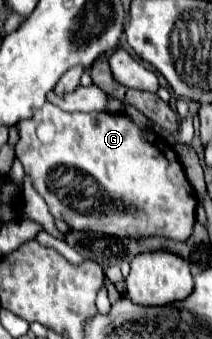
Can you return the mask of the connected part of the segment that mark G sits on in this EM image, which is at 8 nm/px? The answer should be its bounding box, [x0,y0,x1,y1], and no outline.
[16,102,196,240]

